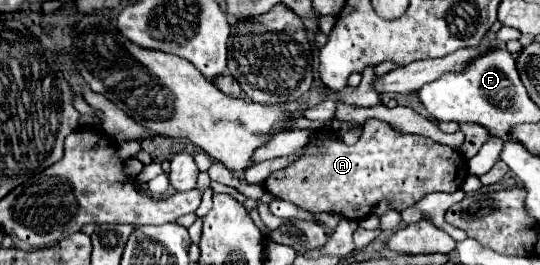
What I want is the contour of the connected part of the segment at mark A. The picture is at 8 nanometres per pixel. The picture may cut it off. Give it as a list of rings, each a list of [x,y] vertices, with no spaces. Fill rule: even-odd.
[[[368,119],[364,123],[362,137],[354,145],[342,143],[340,137],[334,135],[334,131],[316,131],[310,143],[306,145],[306,155],[294,161],[292,165],[288,165],[286,169],[272,173],[266,179],[266,191],[310,213],[336,213],[352,221],[362,221],[372,213],[372,209],[384,197],[390,197],[396,209],[402,211],[414,205],[416,201],[420,201],[428,193],[458,191],[464,179],[466,179],[466,159],[456,149],[440,145],[422,135],[398,135],[388,123],[378,119]]]

